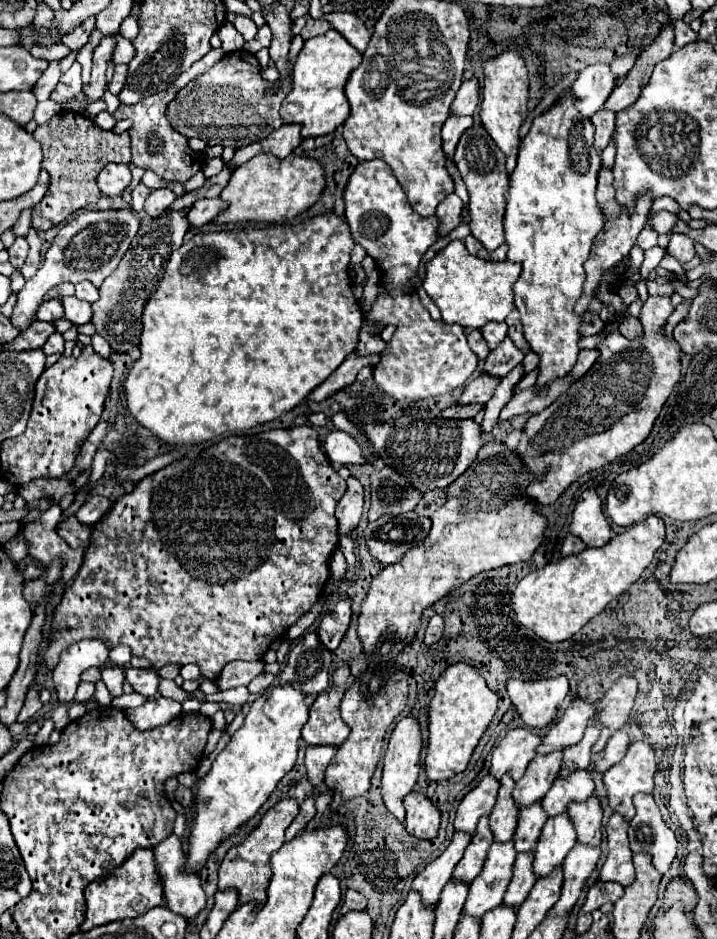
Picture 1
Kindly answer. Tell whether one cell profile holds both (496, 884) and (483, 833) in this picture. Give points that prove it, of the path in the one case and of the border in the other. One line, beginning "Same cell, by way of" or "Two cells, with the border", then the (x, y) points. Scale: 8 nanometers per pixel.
Two cells, with the border (468, 885), (481, 873), (489, 853), (489, 848), (494, 841)

